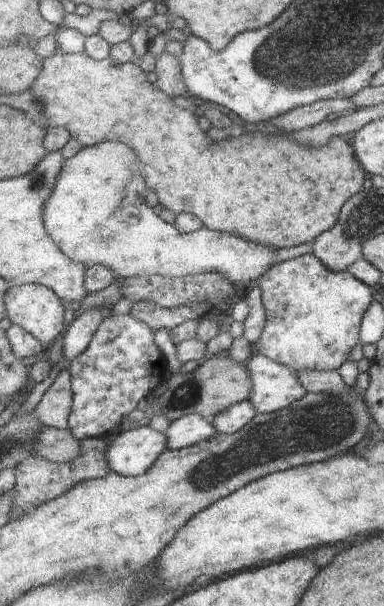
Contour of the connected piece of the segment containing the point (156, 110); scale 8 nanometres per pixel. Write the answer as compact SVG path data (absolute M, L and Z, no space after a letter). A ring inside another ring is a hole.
M57 51L52 57L45 58L43 70L32 89L39 96L41 104L43 104L43 112L40 113L42 116L36 118L37 122L40 122L46 128L66 128L71 133L72 138L83 144L83 147L93 146L93 144L99 144L99 142L105 142L105 140L117 142L121 140L127 146L133 147L135 154L139 156L139 162L142 168L141 172L144 174L146 182L149 182L148 190L157 192L159 202L176 215L185 212L193 213L201 219L205 227L215 232L229 232L229 234L239 232L239 236L245 240L249 240L249 242L271 245L277 249L299 246L299 244L314 241L320 234L331 230L340 221L343 205L350 198L353 198L353 196L364 190L365 172L361 172L363 170L361 168L362 164L359 164L355 160L354 148L351 148L347 142L343 142L341 137L333 138L330 144L323 149L309 149L306 146L297 144L289 136L285 136L284 132L278 132L268 127L248 127L239 132L249 132L249 134L243 134L239 138L229 138L229 140L215 142L213 138L209 138L207 132L203 132L203 128L199 124L200 113L197 113L193 105L186 108L177 106L173 102L173 98L165 94L165 91L161 90L160 86L157 86L156 83L149 82L147 72L143 68L139 68L137 63L117 64L111 57L107 60L98 61L97 59L89 58L89 55L85 52L81 54L69 54Z

